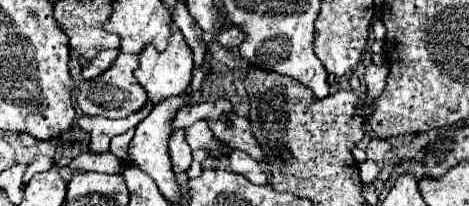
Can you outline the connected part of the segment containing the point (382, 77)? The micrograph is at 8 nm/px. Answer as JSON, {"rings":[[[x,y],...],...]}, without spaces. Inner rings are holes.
{"rings":[[[370,64],[368,68],[366,68],[366,88],[368,88],[368,96],[366,96],[366,100],[370,102],[372,98],[376,98],[376,96],[380,96],[380,92],[382,92],[382,88],[384,88],[384,84],[386,84],[386,74],[388,74],[388,66],[374,66],[374,64]]]}

